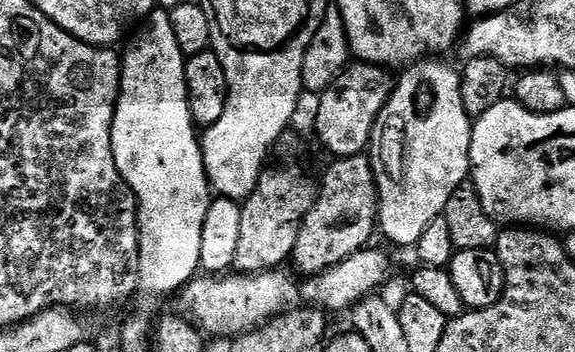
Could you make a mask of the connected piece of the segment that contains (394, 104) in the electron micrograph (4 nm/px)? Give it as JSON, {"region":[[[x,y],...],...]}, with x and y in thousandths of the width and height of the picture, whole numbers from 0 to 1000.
{"region":[[[737,170],[732,182],[723,182],[718,193],[710,193],[697,210],[696,227],[687,230],[682,270],[675,276],[666,313],[661,315],[661,332],[654,338],[654,361],[650,375],[650,420],[654,409],[654,443],[645,446],[647,491],[654,509],[654,551],[657,560],[657,648],[675,682],[683,682],[689,693],[710,693],[720,699],[727,688],[727,676],[734,676],[734,653],[741,653],[741,642],[748,642],[748,631],[767,622],[776,574],[783,563],[783,551],[790,551],[793,534],[802,531],[816,509],[817,469],[814,463],[814,429],[817,426],[817,403],[821,401],[823,344],[810,324],[810,313],[803,301],[800,267],[800,205],[795,196],[777,193],[772,182],[763,182],[758,170]]]}

